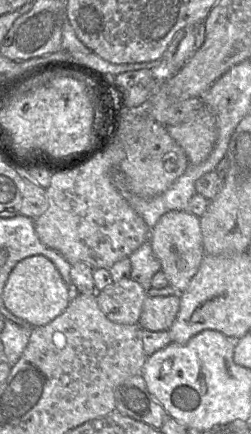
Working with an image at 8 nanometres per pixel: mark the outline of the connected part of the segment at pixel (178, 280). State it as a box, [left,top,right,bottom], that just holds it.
[150,210,205,293]

